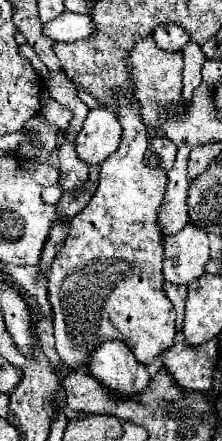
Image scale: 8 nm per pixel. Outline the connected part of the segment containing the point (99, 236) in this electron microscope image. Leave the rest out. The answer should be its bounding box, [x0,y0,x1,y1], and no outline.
[47,88,176,370]

